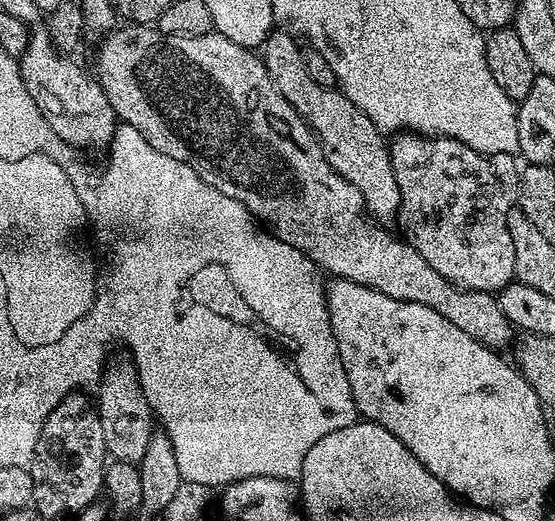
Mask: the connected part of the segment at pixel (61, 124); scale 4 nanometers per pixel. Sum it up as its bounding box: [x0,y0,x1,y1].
[18,27,117,150]

